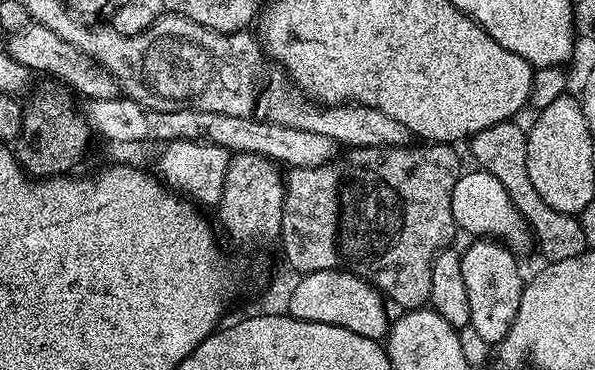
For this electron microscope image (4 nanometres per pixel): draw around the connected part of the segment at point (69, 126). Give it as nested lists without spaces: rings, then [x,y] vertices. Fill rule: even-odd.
[[[50,90],[47,94],[38,94],[24,106],[24,138],[28,141],[22,147],[17,147],[16,157],[22,163],[22,169],[35,178],[53,178],[66,176],[82,158],[82,153],[90,146],[92,130],[85,117],[80,116],[80,110],[74,107],[74,102],[62,90]]]

